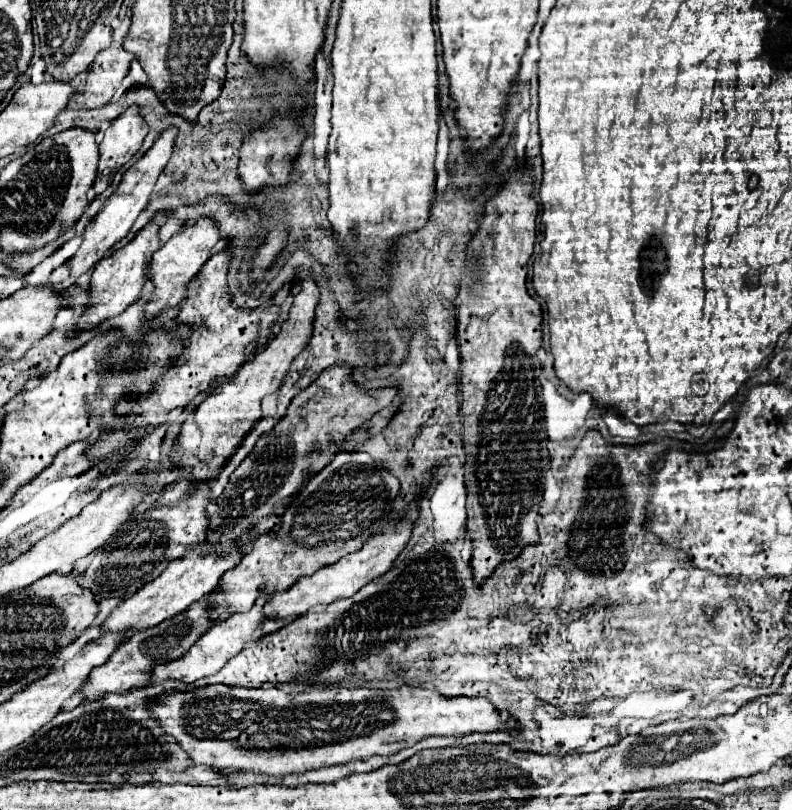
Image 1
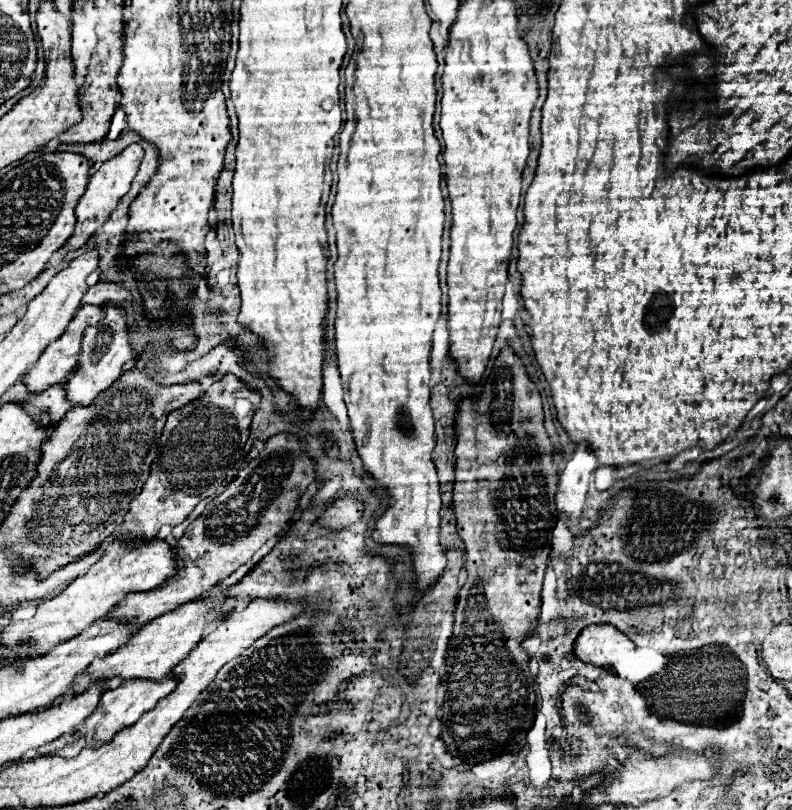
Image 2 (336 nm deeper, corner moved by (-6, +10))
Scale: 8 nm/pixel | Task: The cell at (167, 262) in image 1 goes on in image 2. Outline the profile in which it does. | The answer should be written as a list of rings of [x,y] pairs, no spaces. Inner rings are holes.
[[[106,307],[104,319],[84,333],[78,365],[66,381],[66,399],[72,405],[92,405],[94,399],[122,375],[124,363],[130,359],[134,359],[134,353],[128,343],[126,313],[122,307]]]

